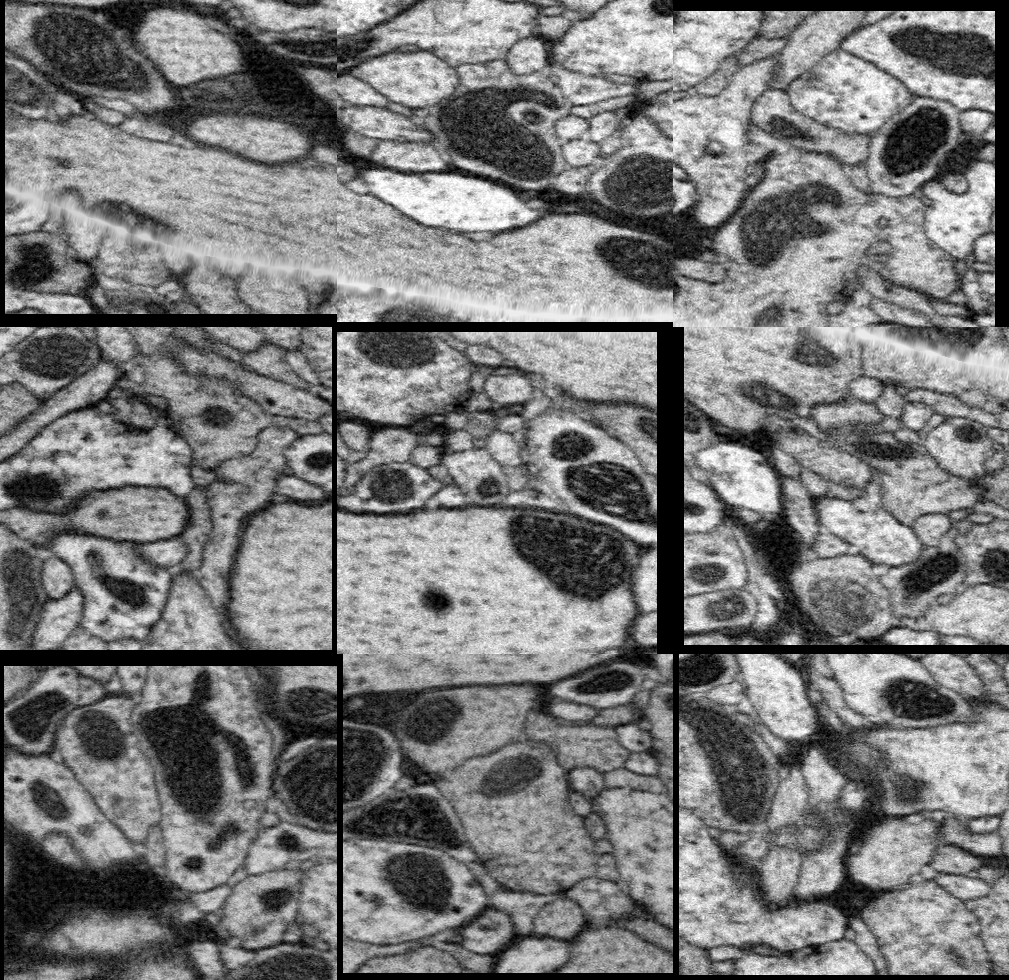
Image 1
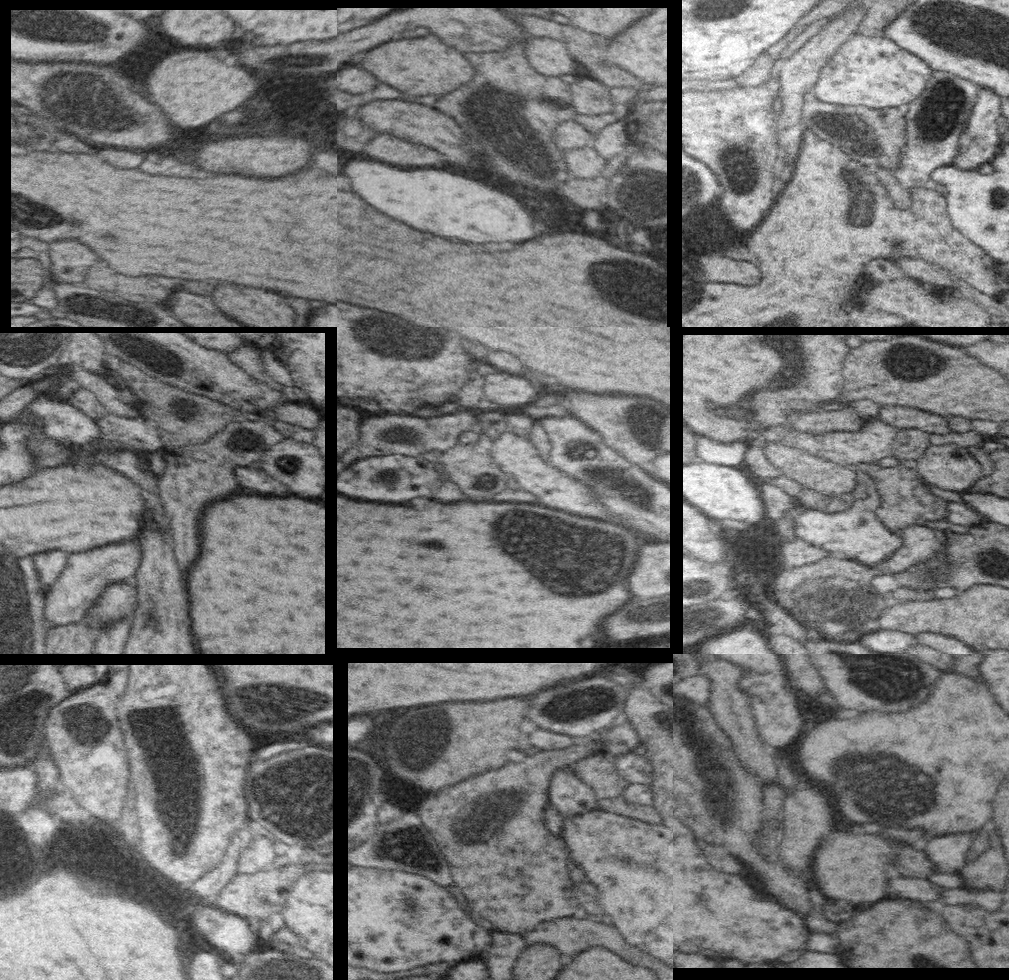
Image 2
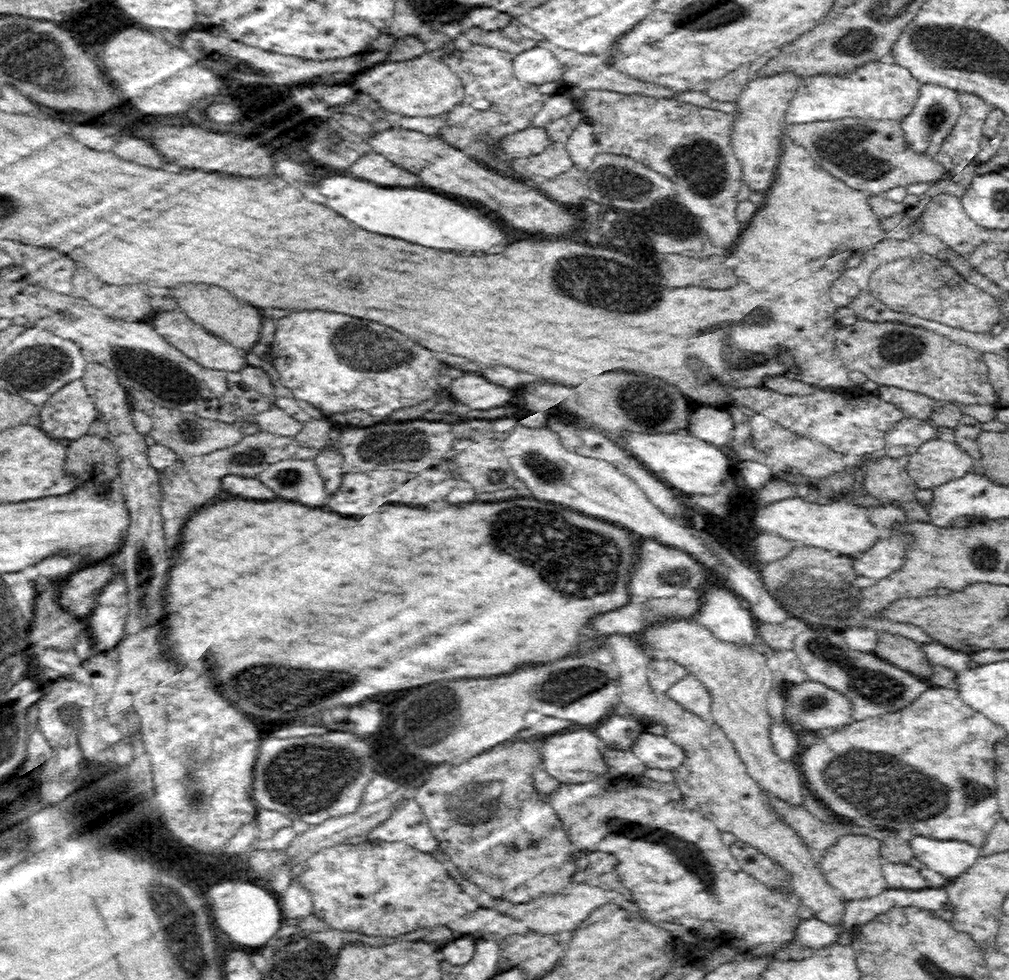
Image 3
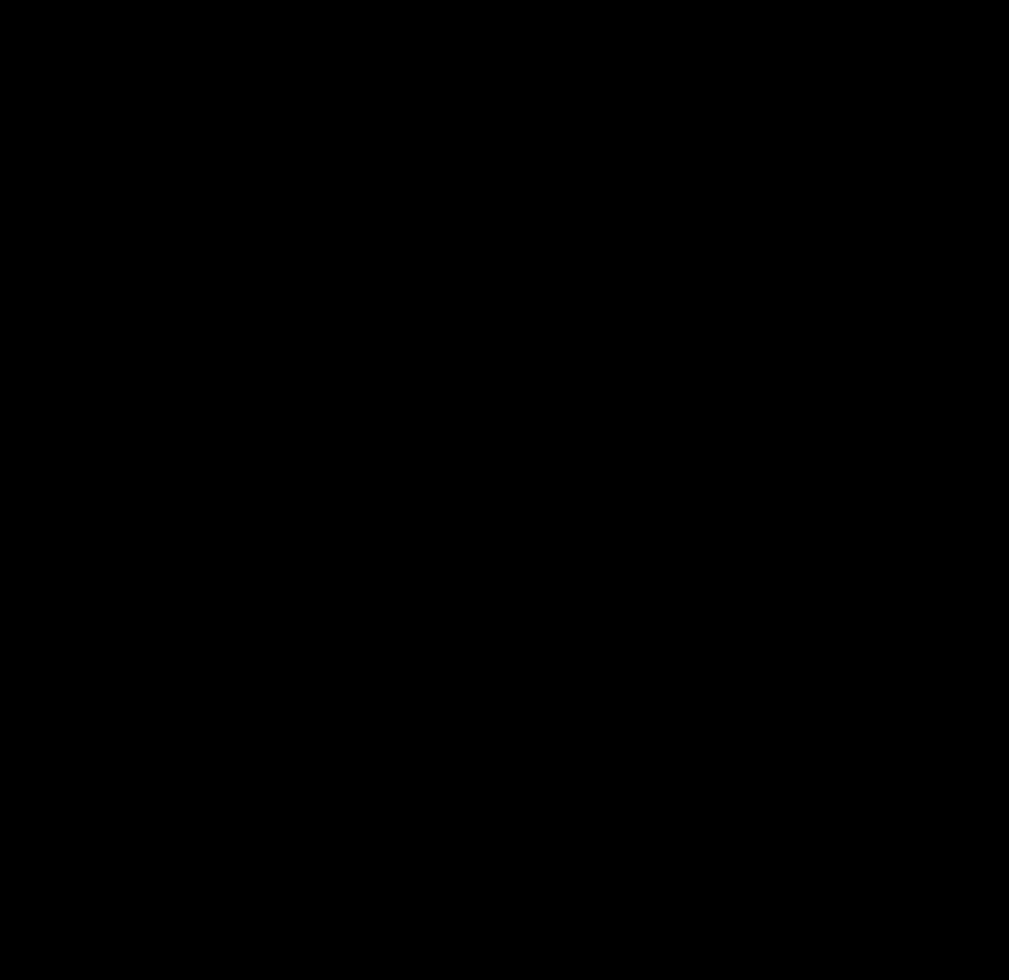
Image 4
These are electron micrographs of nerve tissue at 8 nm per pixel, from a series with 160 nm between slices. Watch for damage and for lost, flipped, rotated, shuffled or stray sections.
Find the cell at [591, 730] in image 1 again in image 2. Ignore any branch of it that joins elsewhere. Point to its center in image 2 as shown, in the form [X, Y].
[599, 771]

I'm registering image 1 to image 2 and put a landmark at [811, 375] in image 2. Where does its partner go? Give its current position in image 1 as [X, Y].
[818, 350]

